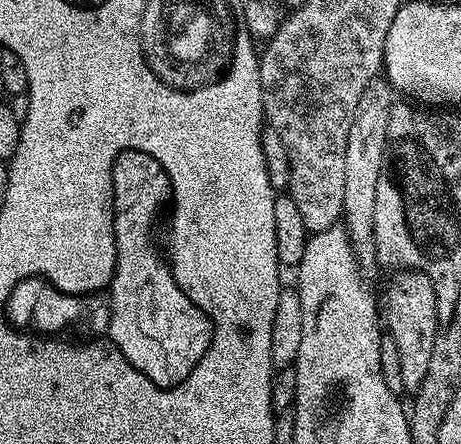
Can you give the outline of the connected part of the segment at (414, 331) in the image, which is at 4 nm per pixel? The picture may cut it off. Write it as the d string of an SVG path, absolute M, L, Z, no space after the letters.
M417 271L395 273L398 274L391 279L390 286L386 289L384 325L389 337L396 343L396 355L400 355L402 388L407 394L410 392L410 395L414 395L428 375L428 363L432 363L432 347L436 347L438 334L436 291L428 275Z

